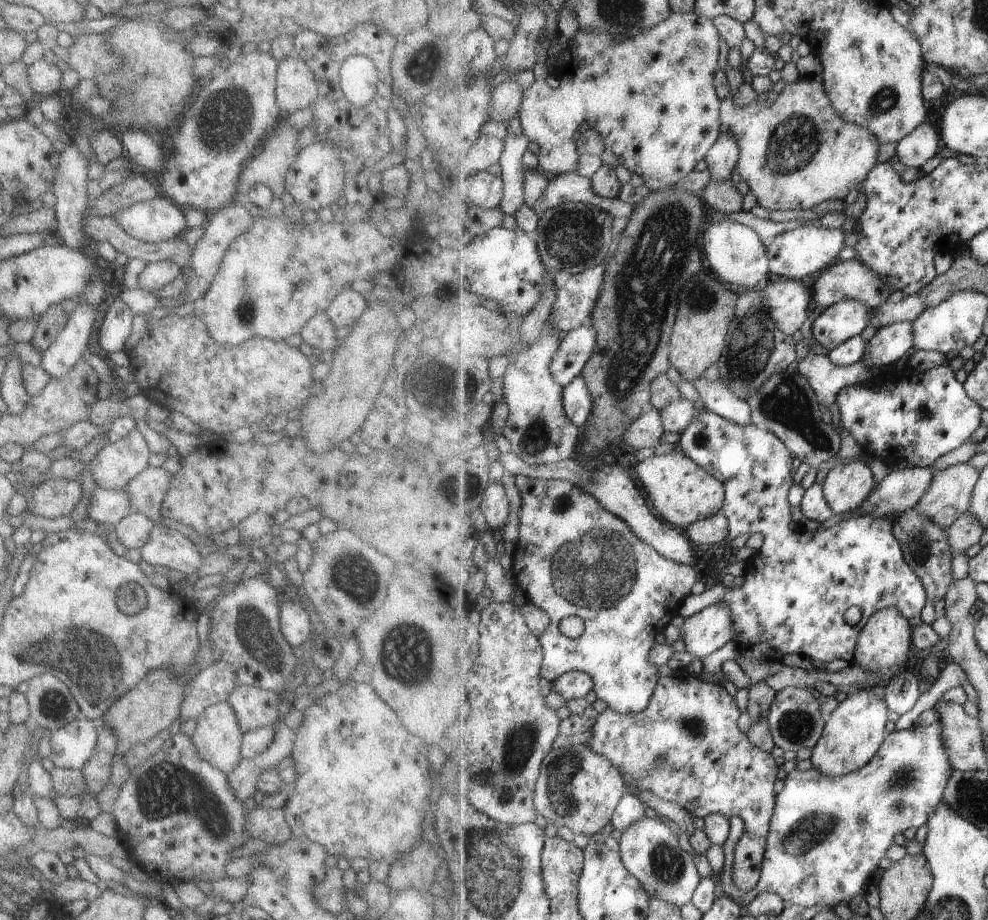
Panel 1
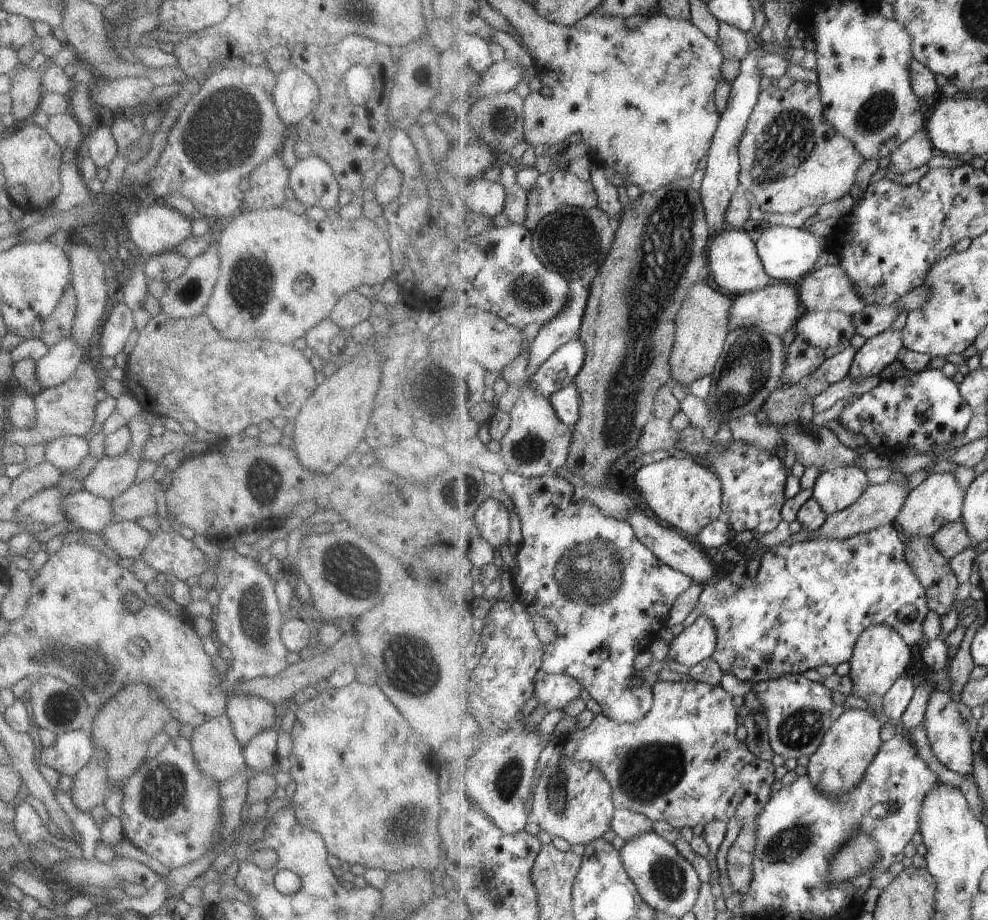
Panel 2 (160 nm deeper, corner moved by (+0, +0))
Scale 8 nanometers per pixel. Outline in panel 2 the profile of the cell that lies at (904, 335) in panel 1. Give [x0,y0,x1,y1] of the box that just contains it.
[848,325,904,382]

